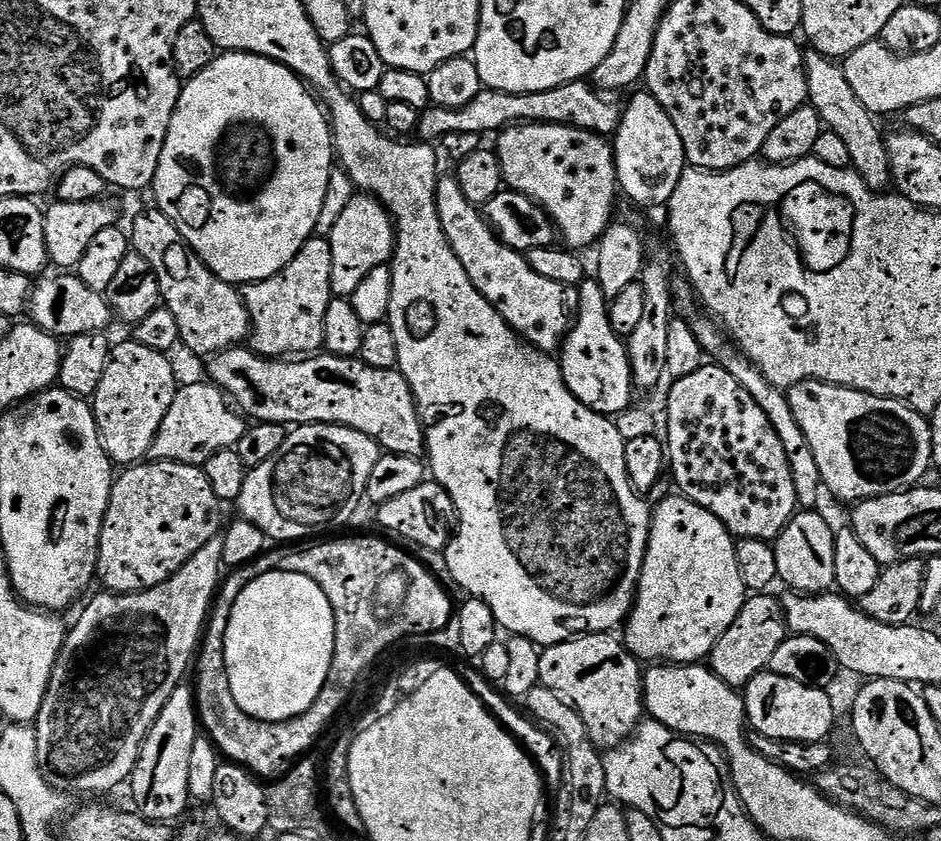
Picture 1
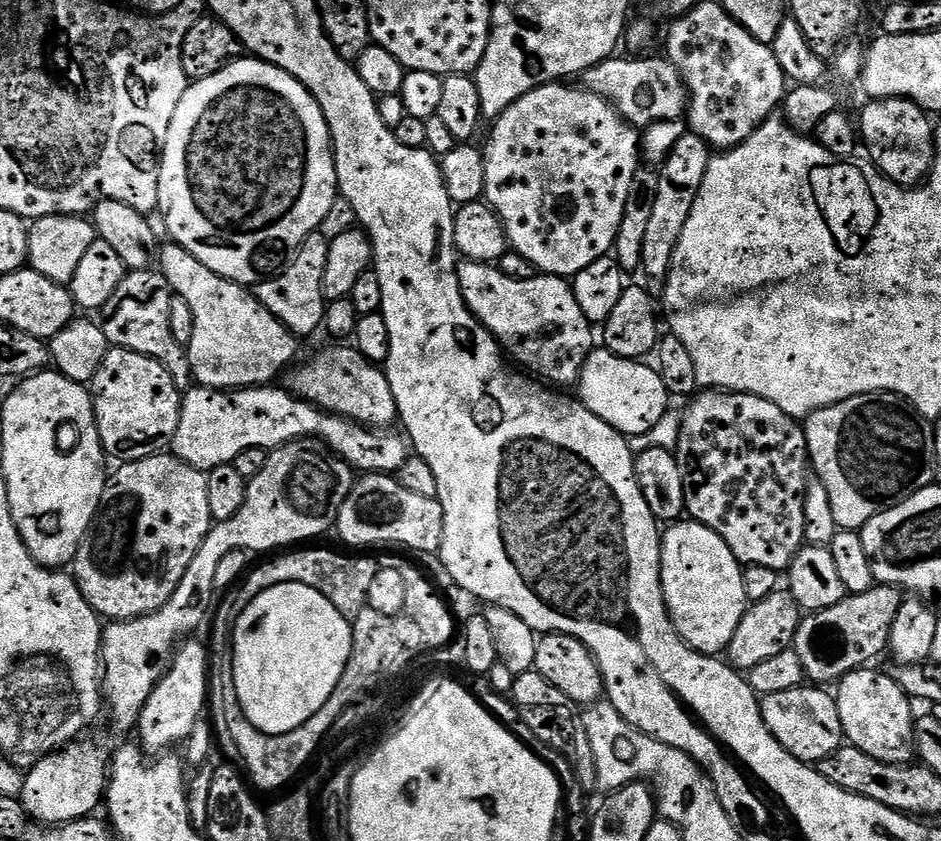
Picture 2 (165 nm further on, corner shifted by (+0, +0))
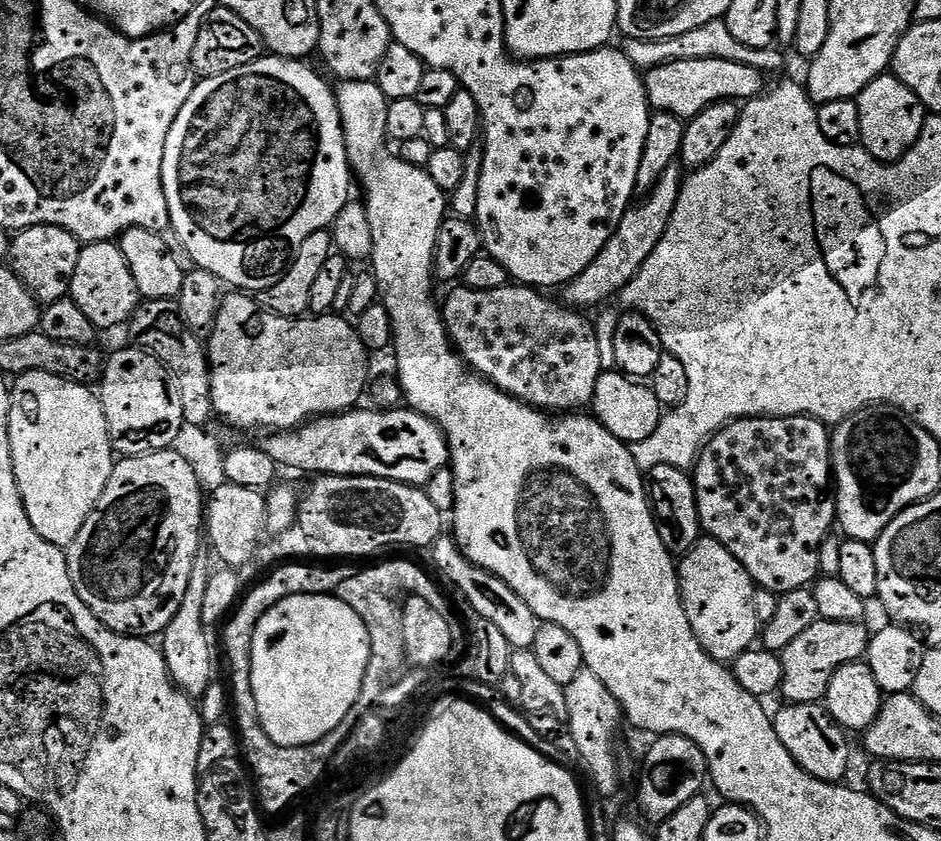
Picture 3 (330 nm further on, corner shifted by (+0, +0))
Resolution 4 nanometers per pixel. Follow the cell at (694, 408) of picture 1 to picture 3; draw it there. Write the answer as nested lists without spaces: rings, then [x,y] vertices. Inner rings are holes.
[[[813,416],[735,420],[705,444],[691,477],[701,529],[742,562],[753,584],[783,594],[809,587],[820,576],[820,544],[837,523],[836,497],[830,487],[832,437],[824,421]]]

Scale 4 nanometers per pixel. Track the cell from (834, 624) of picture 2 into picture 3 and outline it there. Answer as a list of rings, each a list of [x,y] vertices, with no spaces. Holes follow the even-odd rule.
[[[816,620],[814,626],[810,626],[810,630],[804,631],[799,638],[794,638],[794,642],[790,642],[790,646],[786,646],[784,652],[779,653],[780,661],[782,662],[782,670],[784,671],[784,681],[780,687],[779,695],[785,696],[783,699],[789,704],[820,704],[821,701],[827,697],[828,687],[830,686],[830,678],[836,673],[839,668],[846,666],[847,664],[854,664],[865,659],[868,650],[868,641],[870,639],[869,629],[864,629],[865,625],[860,622],[834,622],[833,620]]]

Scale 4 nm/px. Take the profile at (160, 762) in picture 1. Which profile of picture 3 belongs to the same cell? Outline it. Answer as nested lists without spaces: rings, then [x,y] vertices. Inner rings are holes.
[[[207,555],[196,557],[194,574],[190,574],[190,586],[186,586],[186,598],[182,598],[182,606],[178,606],[178,614],[170,618],[170,626],[162,634],[162,651],[168,667],[168,677],[173,684],[189,698],[204,695],[214,682],[212,676],[212,644],[208,641],[209,629],[202,622],[202,601],[206,598],[206,586],[210,575]]]

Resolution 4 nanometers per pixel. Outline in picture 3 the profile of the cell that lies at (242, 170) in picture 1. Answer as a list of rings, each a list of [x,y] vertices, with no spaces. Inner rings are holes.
[[[265,54],[254,63],[233,72],[201,79],[190,94],[186,106],[182,106],[182,114],[178,114],[174,126],[170,126],[170,134],[166,138],[166,150],[162,158],[162,182],[170,210],[171,231],[176,231],[175,239],[188,251],[195,267],[205,268],[227,287],[229,284],[232,287],[229,289],[239,290],[244,294],[263,294],[274,287],[288,272],[288,265],[296,257],[302,242],[306,242],[310,234],[325,231],[329,226],[335,225],[337,216],[350,200],[348,183],[354,180],[354,176],[348,166],[336,93],[333,85],[328,85],[314,69],[307,68],[304,64],[307,63],[296,58]]]

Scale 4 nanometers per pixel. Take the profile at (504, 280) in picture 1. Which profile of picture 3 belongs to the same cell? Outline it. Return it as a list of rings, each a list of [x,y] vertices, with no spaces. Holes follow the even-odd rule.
[[[456,286],[448,296],[448,301],[442,304],[442,315],[444,317],[444,326],[448,330],[448,339],[452,341],[455,349],[460,354],[461,360],[468,365],[469,369],[475,375],[485,379],[489,384],[506,392],[515,400],[521,400],[524,404],[530,404],[537,410],[543,410],[549,414],[572,414],[577,410],[584,410],[589,407],[594,398],[594,386],[598,382],[602,371],[602,358],[600,357],[600,347],[596,337],[596,329],[593,321],[587,320],[587,315],[565,306],[563,303],[555,304],[552,300],[547,300],[543,291],[537,290],[531,286],[509,286],[502,290],[470,290],[463,286]]]

